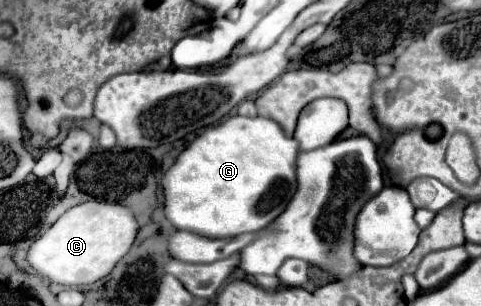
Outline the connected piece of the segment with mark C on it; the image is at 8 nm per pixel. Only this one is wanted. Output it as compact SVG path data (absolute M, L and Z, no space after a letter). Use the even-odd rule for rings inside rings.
M87 201L63 213L29 249L27 261L31 267L51 281L61 285L89 285L107 277L117 261L125 257L135 243L139 223L133 211L119 203Z

